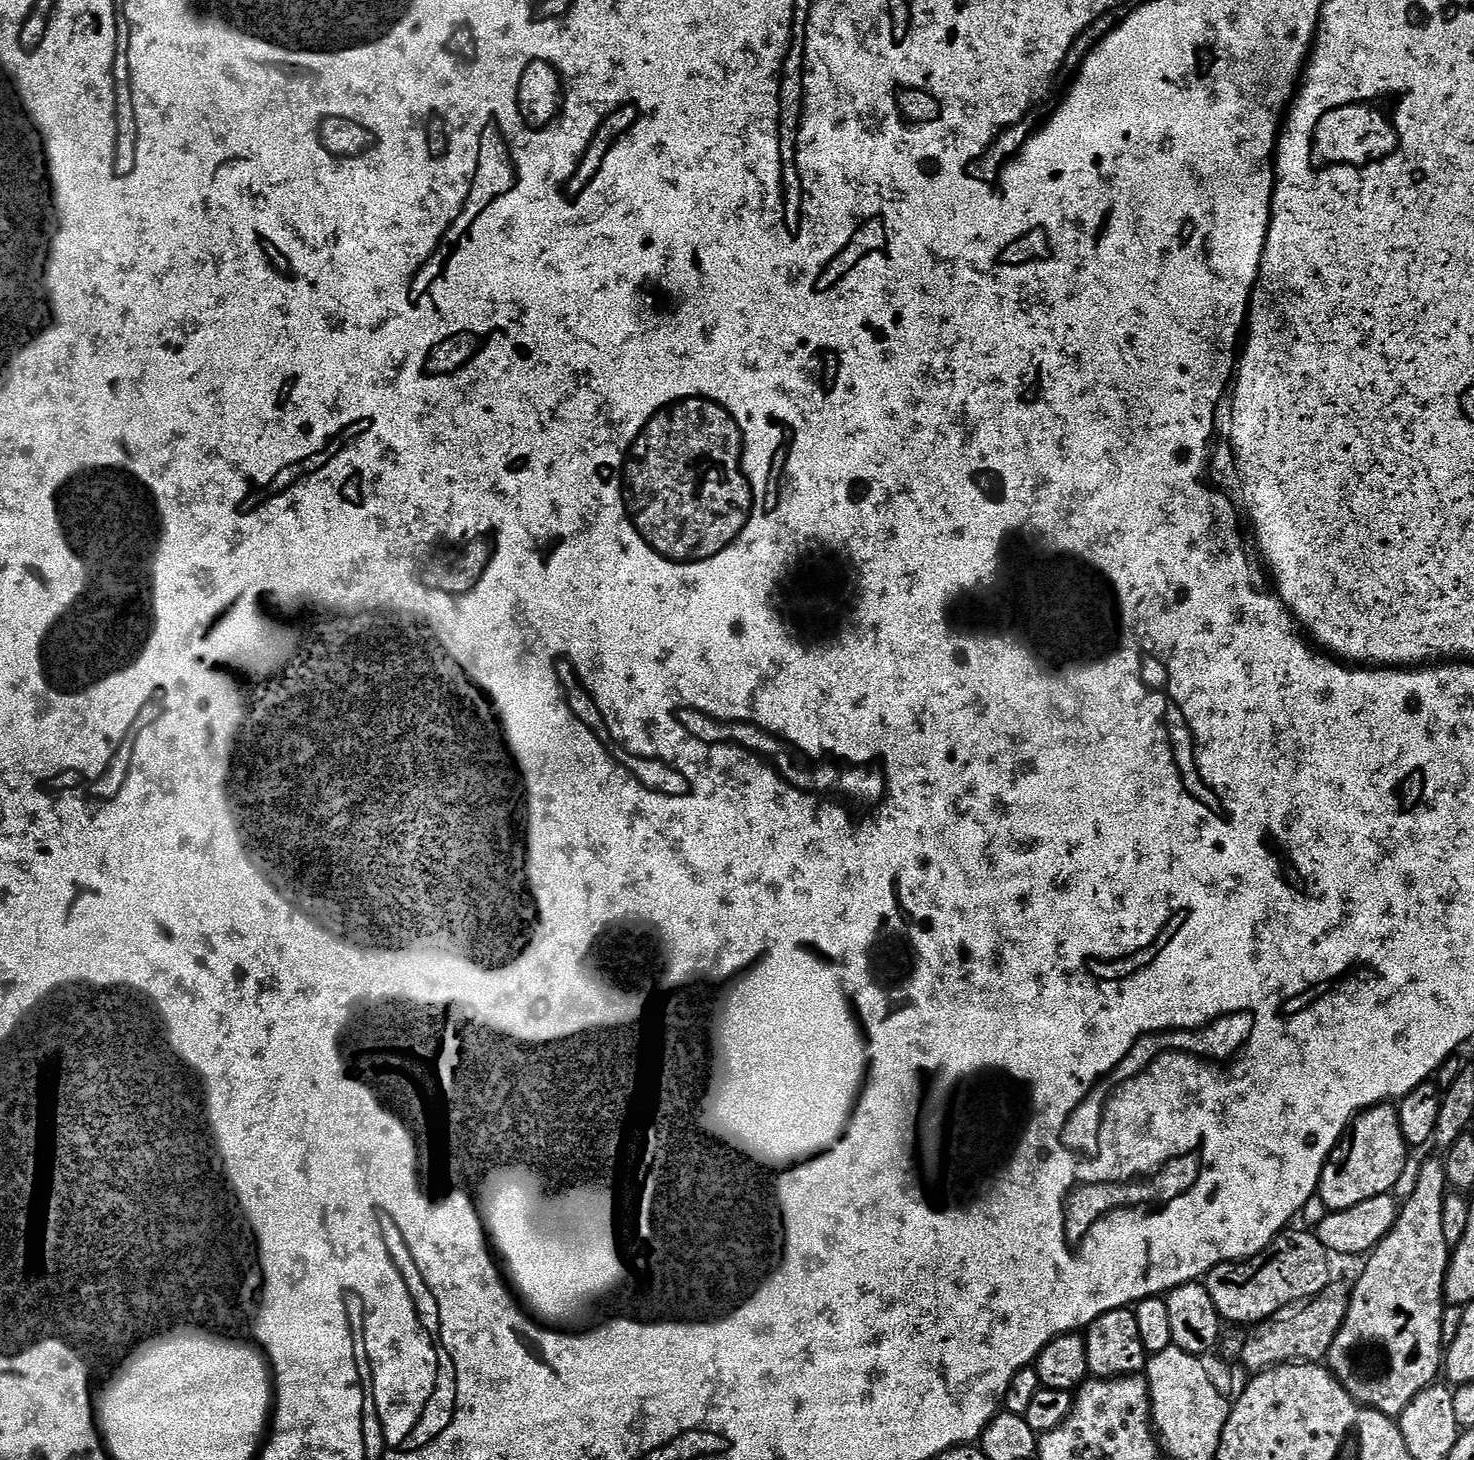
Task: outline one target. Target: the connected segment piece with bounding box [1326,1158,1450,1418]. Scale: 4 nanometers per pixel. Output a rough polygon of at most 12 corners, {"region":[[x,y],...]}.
{"region":[[1443,1159],[1421,1166],[1326,1357],[1399,1417],[1446,1359]]}

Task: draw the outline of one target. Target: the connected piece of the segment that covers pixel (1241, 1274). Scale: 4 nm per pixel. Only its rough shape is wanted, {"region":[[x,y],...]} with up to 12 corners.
{"region":[[1312,1230],[1206,1277],[1221,1317],[1257,1326],[1333,1279]]}

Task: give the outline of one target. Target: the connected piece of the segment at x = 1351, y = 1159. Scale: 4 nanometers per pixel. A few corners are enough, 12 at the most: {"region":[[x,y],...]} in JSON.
{"region":[[1391,1103],[1360,1113],[1322,1170],[1329,1212],[1387,1196],[1410,1145]]}

